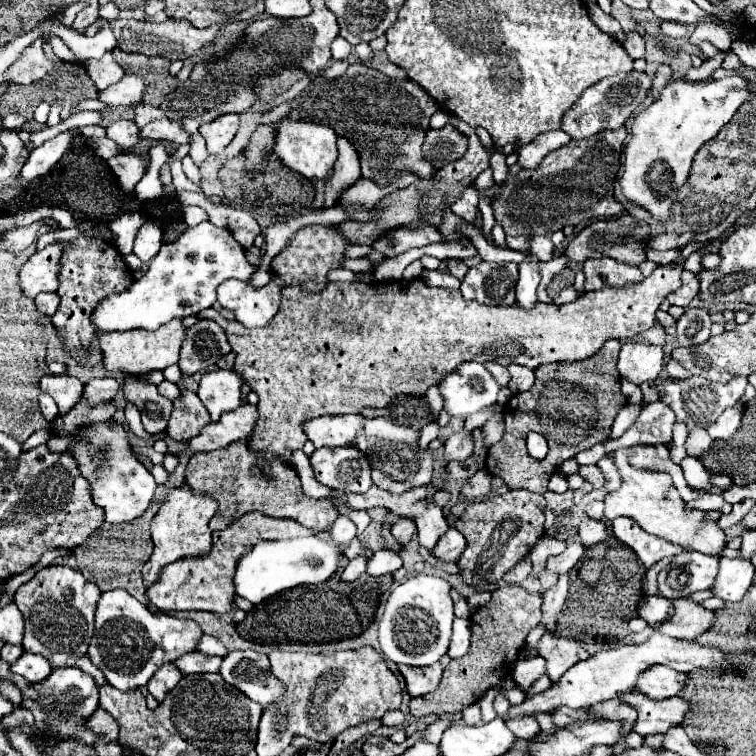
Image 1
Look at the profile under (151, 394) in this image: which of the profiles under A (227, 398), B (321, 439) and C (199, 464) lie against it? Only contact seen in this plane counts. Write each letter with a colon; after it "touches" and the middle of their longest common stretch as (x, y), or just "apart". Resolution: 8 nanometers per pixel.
A: apart
B: apart
C: apart

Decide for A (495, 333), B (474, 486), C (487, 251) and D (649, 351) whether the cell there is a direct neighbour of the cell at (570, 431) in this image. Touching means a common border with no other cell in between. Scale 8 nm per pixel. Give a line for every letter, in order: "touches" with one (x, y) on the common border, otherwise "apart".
A: touches (582, 358)
B: touches (488, 471)
C: apart
D: touches (617, 361)

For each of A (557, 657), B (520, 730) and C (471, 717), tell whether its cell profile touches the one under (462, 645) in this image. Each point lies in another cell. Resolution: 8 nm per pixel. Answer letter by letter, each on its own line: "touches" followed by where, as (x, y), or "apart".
A: apart
B: apart
C: apart

